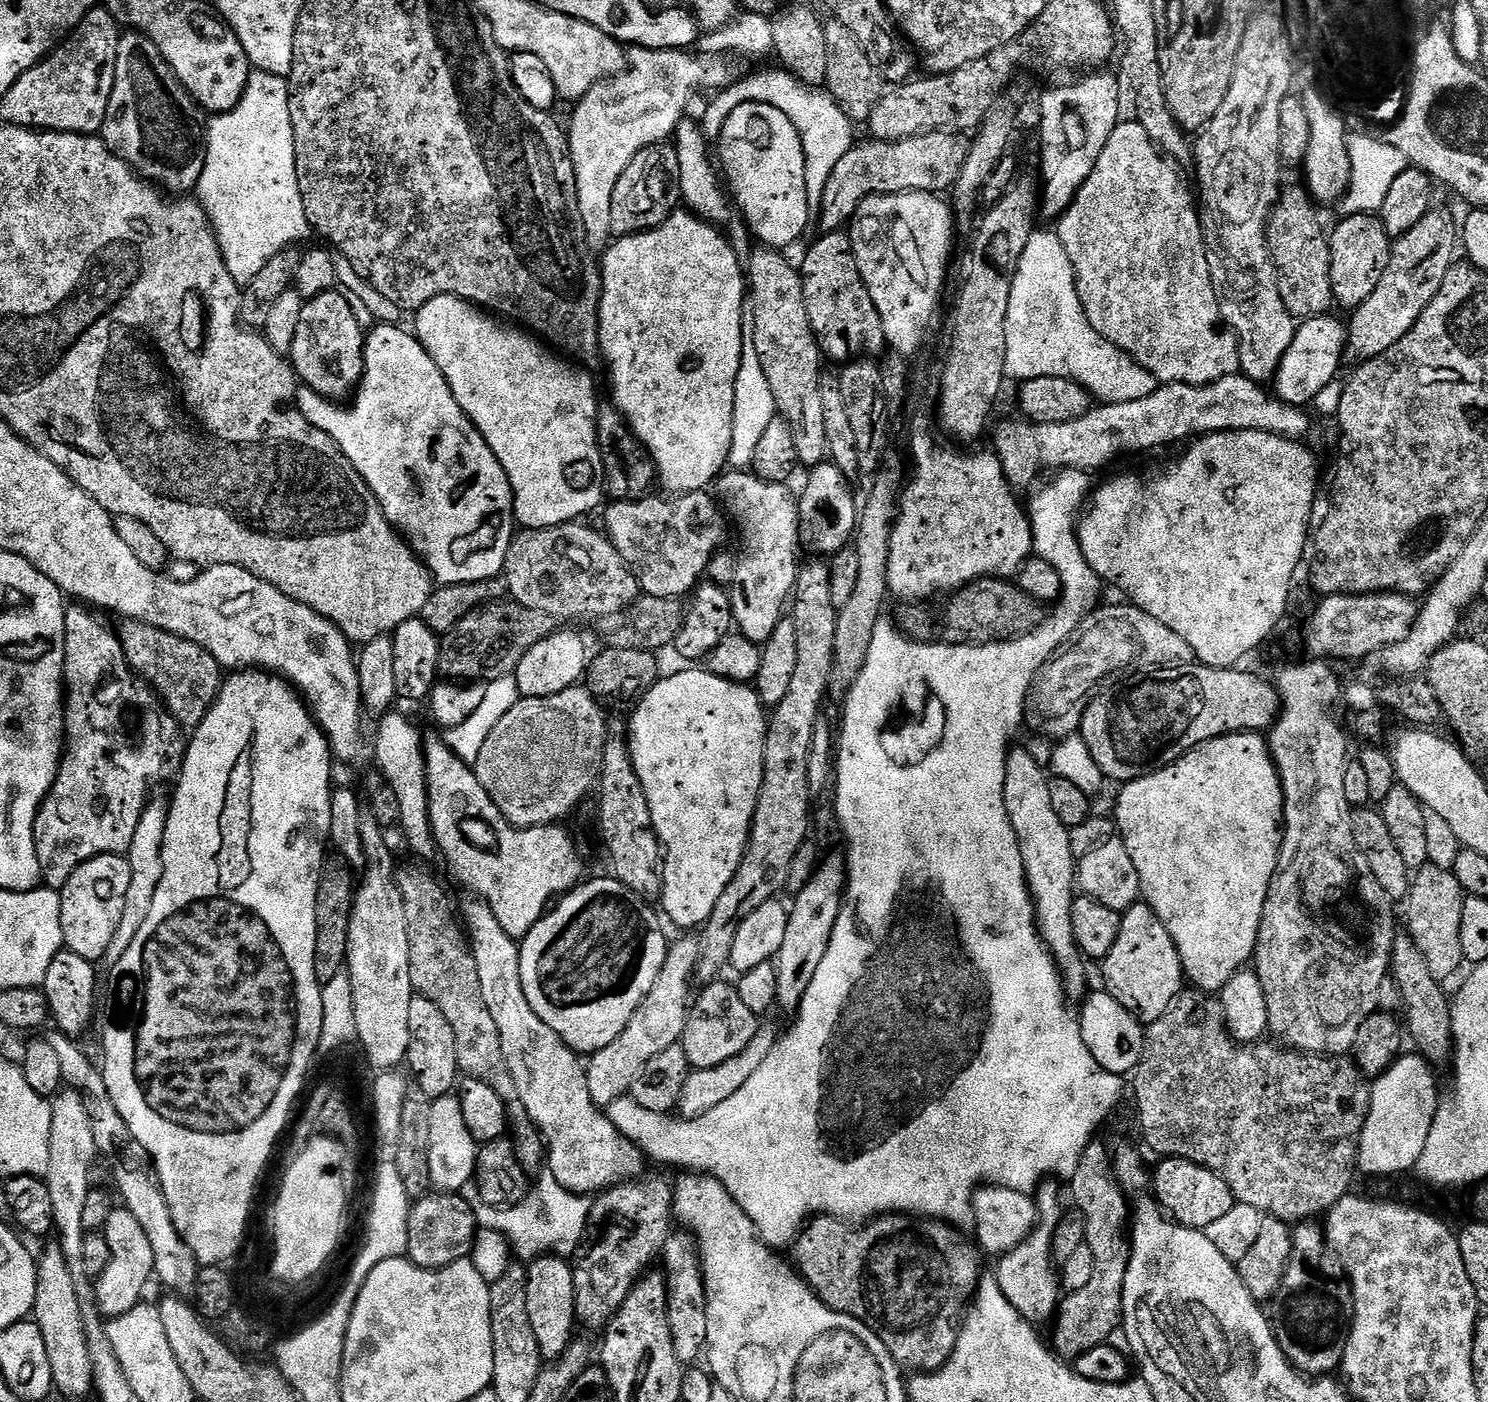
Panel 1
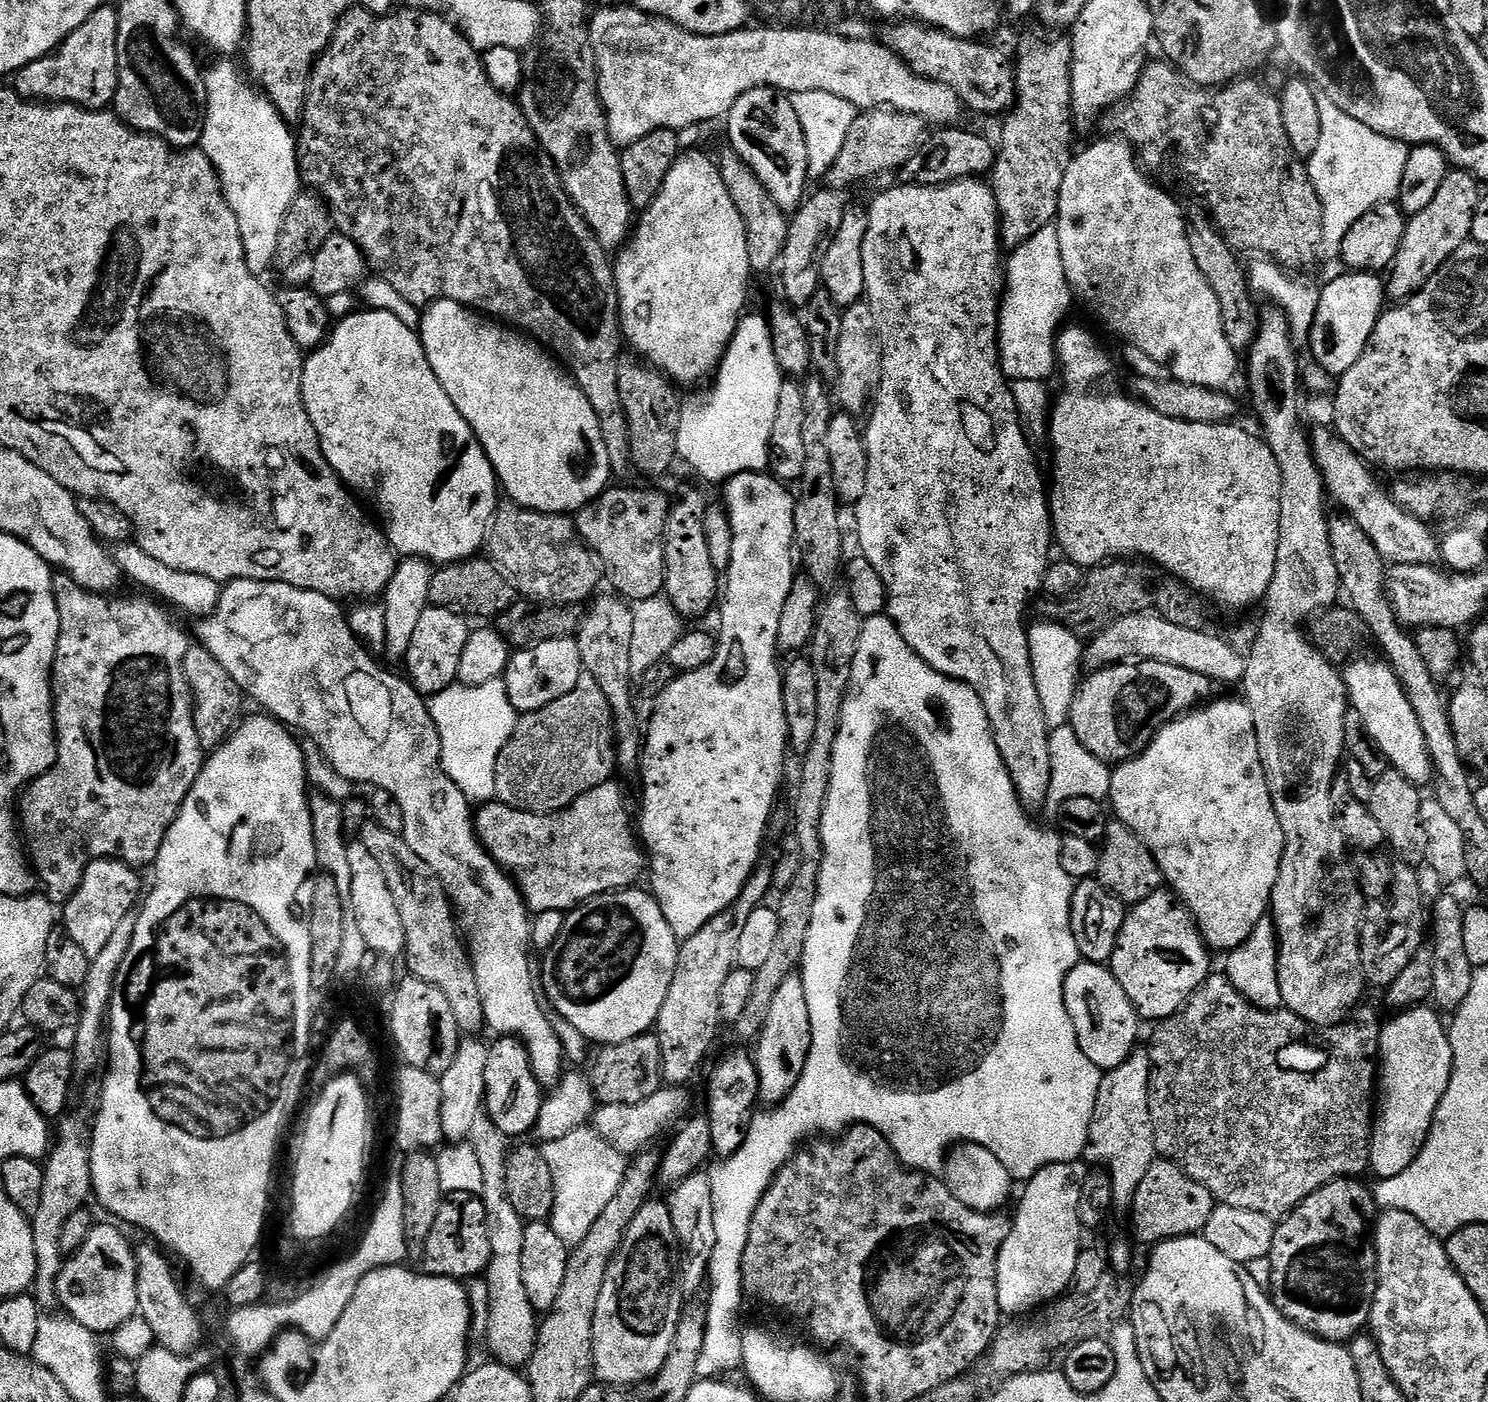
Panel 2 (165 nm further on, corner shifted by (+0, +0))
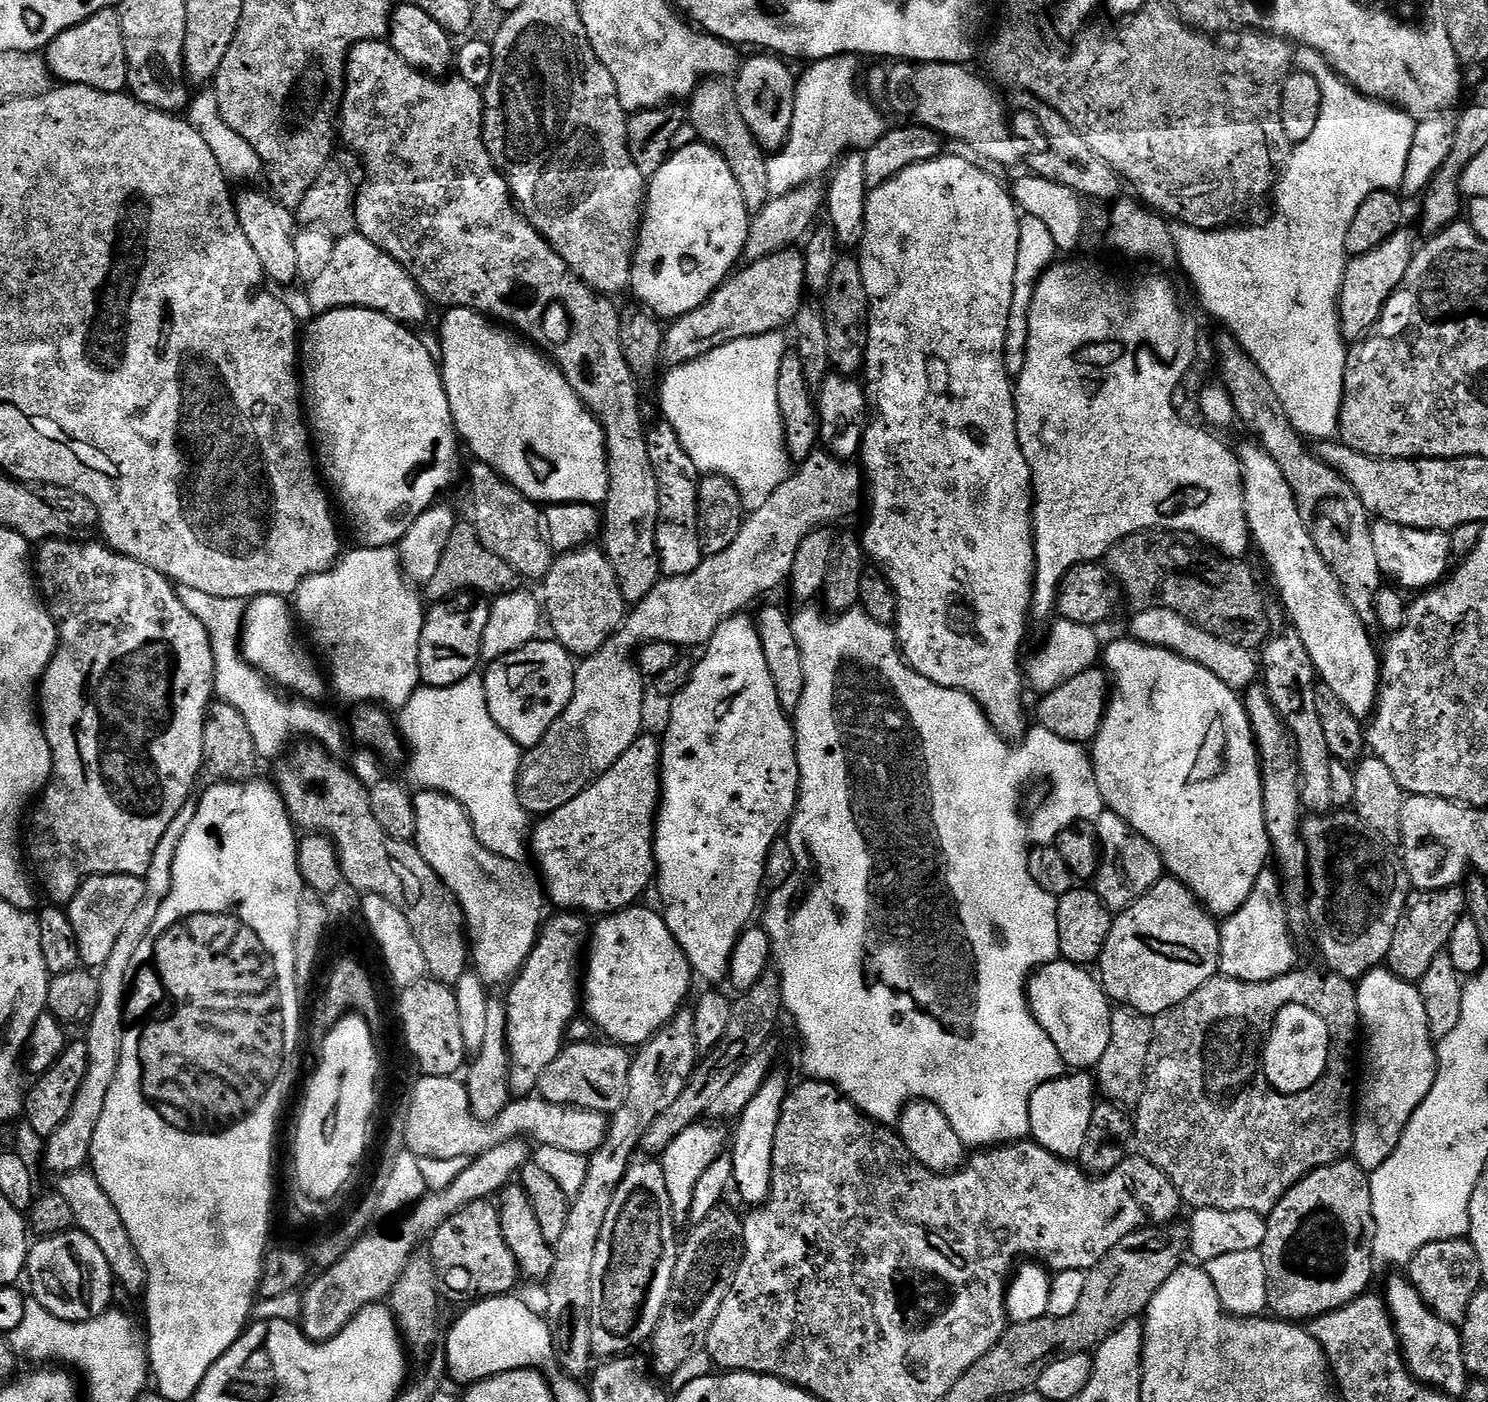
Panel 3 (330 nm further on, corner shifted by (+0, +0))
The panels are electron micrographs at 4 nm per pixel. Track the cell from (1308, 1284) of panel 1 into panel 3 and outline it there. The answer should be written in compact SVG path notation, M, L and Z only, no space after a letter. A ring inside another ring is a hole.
M1345 1158L1304 1176L1279 1200L1267 1221L1268 1233L1262 1251L1268 1262L1270 1293L1277 1317L1289 1322L1308 1322L1354 1302L1371 1289L1368 1287L1378 1265L1372 1182L1355 1159Z

